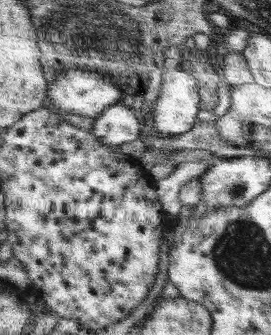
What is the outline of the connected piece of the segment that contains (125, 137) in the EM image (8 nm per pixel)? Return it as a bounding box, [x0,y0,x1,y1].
[89,103,142,150]

